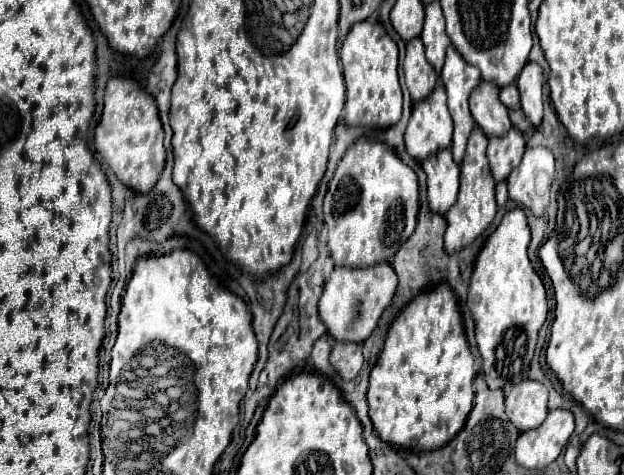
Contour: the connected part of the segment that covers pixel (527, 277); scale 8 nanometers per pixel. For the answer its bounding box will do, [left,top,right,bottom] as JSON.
[467,208,547,390]

